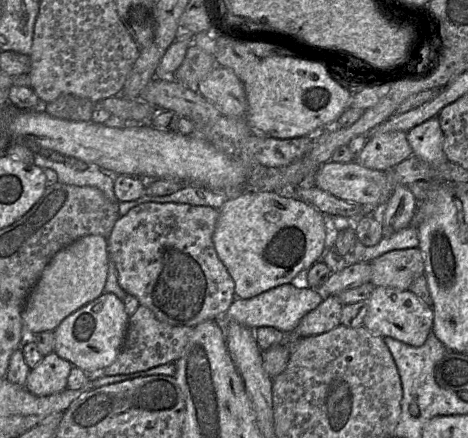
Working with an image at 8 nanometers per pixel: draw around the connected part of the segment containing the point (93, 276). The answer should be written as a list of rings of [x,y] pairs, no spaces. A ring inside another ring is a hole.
[[[101,235],[83,236],[59,250],[44,268],[28,295],[21,317],[25,332],[54,331],[64,318],[104,293],[108,273],[108,240]]]

